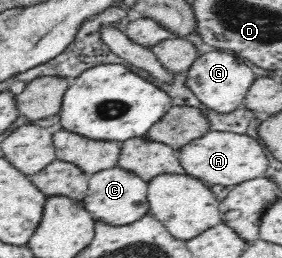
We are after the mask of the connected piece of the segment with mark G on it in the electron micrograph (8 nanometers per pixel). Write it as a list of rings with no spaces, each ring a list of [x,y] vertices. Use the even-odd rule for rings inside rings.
[[[215,50],[204,53],[196,60],[186,72],[185,83],[195,94],[196,100],[218,114],[230,114],[244,103],[248,88],[257,76],[232,52]]]

